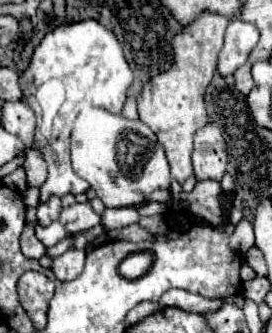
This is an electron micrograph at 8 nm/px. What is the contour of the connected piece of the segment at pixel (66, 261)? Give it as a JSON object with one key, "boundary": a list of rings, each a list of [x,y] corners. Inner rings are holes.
{"boundary":[[[68,249],[64,255],[52,261],[50,269],[60,281],[66,281],[68,277],[78,277],[84,269],[84,249]]]}

